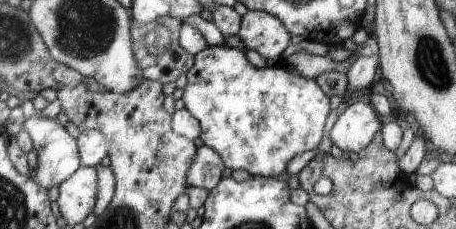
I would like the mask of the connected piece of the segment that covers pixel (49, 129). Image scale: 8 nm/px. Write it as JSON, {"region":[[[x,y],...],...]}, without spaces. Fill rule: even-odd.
{"region":[[[34,113],[30,118],[26,119],[23,129],[30,135],[32,139],[32,147],[37,151],[37,167],[31,169],[29,177],[37,179],[37,183],[41,183],[41,187],[46,190],[51,187],[57,187],[60,183],[71,178],[73,173],[80,169],[83,165],[80,161],[80,153],[77,153],[78,143],[67,133],[63,125],[57,123],[55,118],[41,118],[39,113]]]}

